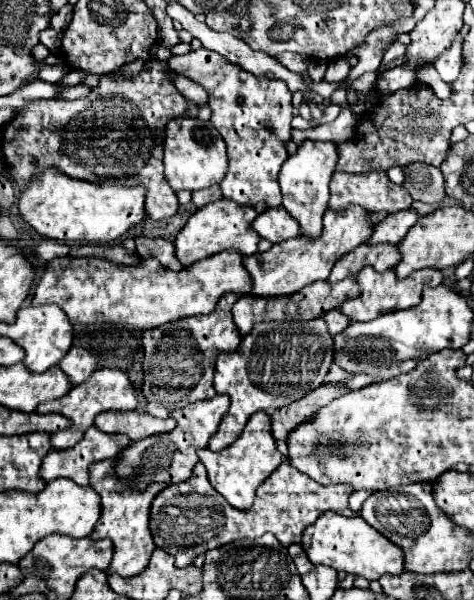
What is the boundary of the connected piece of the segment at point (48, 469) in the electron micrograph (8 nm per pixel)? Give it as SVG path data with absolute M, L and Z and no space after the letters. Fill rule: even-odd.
M91 426L79 444L67 450L51 450L43 458L41 478L45 482L51 482L55 478L69 478L79 486L87 486L89 464L115 458L117 452L127 444L129 438L125 434L105 434Z

